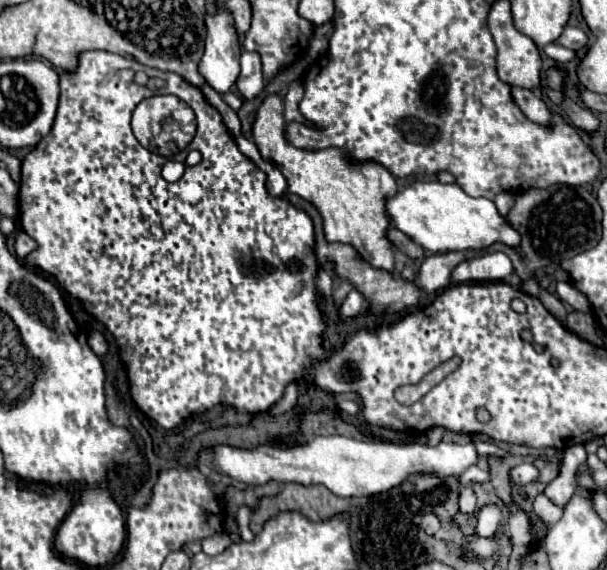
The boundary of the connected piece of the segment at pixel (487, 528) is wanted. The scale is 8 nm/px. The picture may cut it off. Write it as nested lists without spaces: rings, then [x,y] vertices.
[[[501,500],[497,504],[481,506],[477,512],[477,534],[479,536],[493,536],[499,526],[499,520],[503,516],[503,510],[505,510],[505,506]]]

